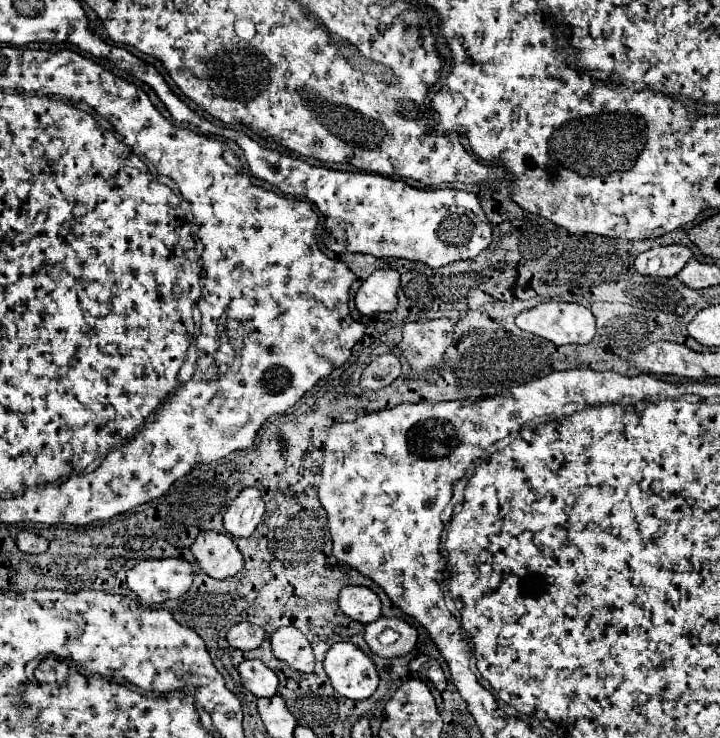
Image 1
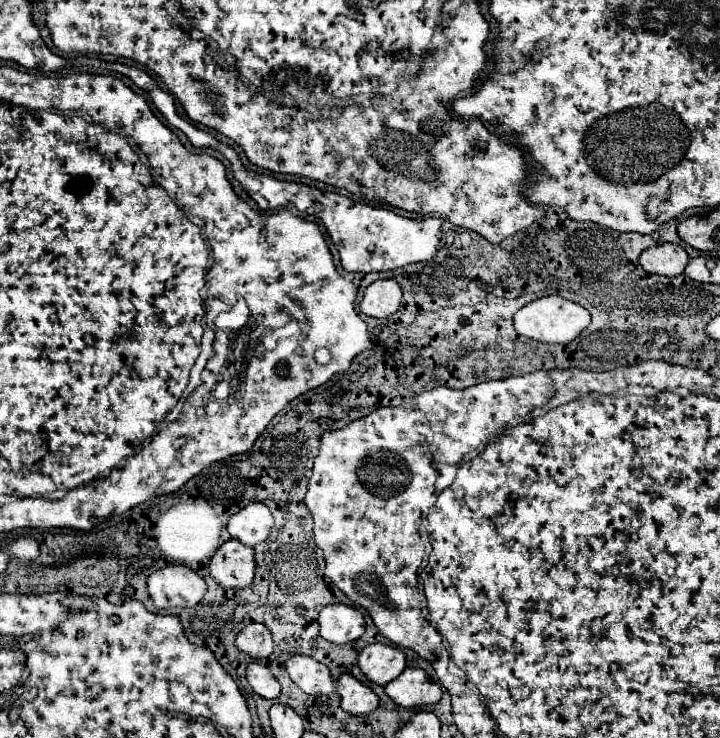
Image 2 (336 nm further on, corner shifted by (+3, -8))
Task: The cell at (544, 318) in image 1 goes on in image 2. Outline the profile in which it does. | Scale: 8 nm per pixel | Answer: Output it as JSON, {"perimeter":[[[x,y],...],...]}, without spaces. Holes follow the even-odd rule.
{"perimeter":[[[556,295],[526,303],[514,315],[514,329],[518,331],[518,335],[524,335],[534,341],[542,341],[542,343],[570,343],[580,335],[580,331],[586,329],[588,323],[590,323],[590,313],[584,307]]]}

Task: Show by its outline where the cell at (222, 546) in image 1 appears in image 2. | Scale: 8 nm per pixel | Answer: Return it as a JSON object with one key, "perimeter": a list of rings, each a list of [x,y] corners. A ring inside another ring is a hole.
{"perimeter":[[[230,539],[226,541],[212,557],[210,561],[210,575],[216,579],[216,583],[220,583],[222,587],[248,587],[252,585],[254,579],[254,549],[248,545],[242,545],[238,539]]]}

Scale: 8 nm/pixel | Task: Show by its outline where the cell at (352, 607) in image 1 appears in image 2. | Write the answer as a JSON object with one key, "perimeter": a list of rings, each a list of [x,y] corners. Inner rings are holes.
{"perimeter":[[[348,605],[324,607],[320,611],[318,625],[320,625],[320,637],[336,645],[354,643],[364,633],[362,613]]]}

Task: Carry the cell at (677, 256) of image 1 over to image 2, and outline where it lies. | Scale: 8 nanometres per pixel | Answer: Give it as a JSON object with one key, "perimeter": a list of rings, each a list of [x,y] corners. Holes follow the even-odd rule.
{"perimeter":[[[660,243],[656,247],[650,247],[642,251],[640,265],[646,273],[676,277],[684,271],[688,263],[688,253],[676,245],[676,243]]]}

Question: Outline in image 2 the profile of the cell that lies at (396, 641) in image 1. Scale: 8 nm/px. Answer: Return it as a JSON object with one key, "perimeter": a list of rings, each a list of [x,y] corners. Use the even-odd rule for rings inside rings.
{"perimeter":[[[374,643],[360,651],[358,667],[372,683],[386,685],[404,671],[406,657],[398,647]]]}

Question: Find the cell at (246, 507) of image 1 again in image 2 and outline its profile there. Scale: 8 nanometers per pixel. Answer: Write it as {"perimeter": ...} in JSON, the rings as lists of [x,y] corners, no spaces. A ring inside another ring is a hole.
{"perimeter":[[[250,503],[228,521],[228,533],[250,547],[266,541],[272,527],[274,519],[264,503]]]}

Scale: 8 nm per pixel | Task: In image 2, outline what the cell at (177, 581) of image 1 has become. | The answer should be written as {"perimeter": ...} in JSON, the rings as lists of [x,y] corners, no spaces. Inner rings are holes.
{"perimeter":[[[168,565],[148,577],[148,593],[158,609],[194,607],[206,589],[206,581],[186,565]]]}

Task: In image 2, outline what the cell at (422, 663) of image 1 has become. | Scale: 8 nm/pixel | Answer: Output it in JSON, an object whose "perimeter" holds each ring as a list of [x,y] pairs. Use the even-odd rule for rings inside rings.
{"perimeter":[[[414,667],[404,669],[394,681],[390,681],[384,687],[384,691],[398,707],[406,707],[406,709],[434,705],[442,697],[440,685],[430,681],[422,669],[414,669]]]}

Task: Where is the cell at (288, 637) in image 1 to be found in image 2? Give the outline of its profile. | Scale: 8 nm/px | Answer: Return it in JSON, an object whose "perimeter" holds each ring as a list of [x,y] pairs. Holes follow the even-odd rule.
{"perimeter":[[[294,655],[286,663],[286,671],[290,679],[308,695],[330,695],[336,691],[336,681],[330,675],[326,665],[314,661],[306,655]]]}

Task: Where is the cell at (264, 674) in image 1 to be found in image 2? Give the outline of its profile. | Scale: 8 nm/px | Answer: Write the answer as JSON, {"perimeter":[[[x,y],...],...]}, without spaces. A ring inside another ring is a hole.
{"perimeter":[[[256,661],[250,663],[246,669],[246,679],[254,687],[254,691],[264,699],[276,699],[280,695],[280,683],[270,673],[270,669],[262,663],[256,663]]]}

